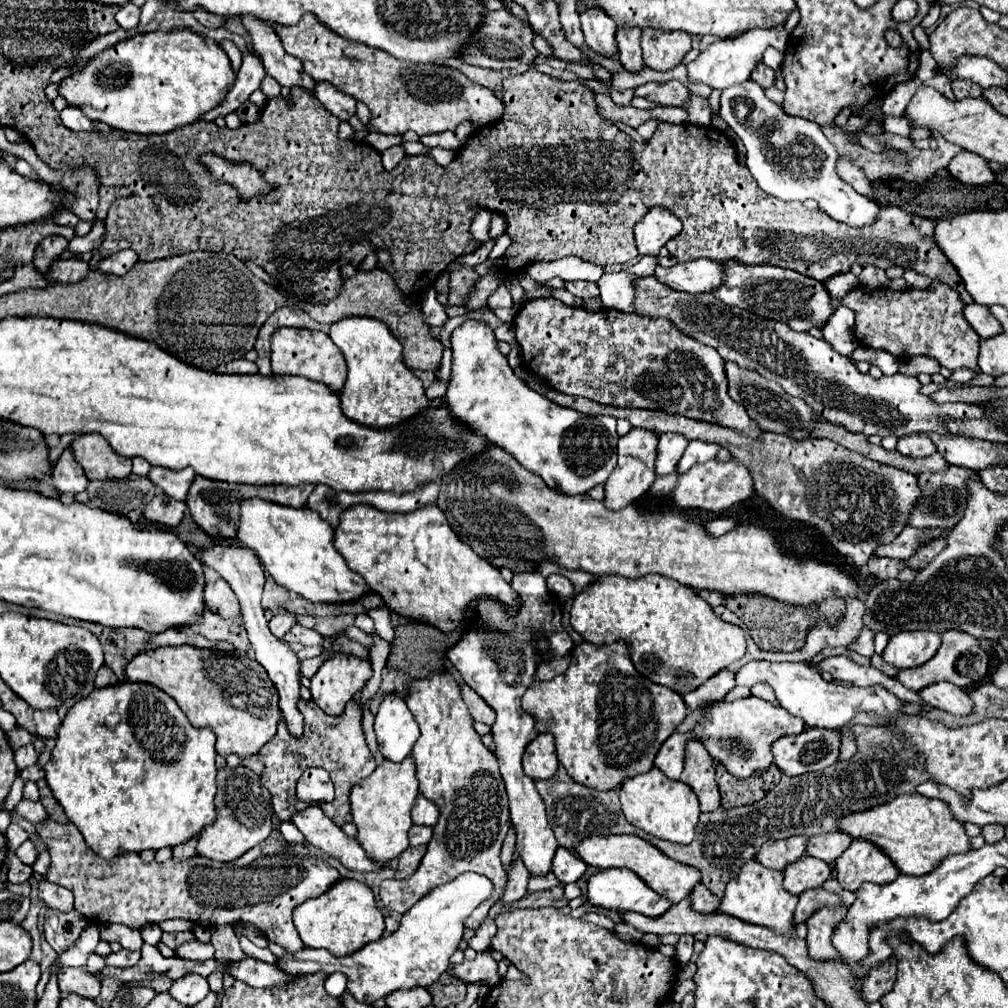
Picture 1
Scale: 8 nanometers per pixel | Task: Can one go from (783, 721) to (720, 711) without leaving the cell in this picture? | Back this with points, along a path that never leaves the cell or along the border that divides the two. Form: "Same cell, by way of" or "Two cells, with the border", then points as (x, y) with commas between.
Same cell, by way of (772, 718)

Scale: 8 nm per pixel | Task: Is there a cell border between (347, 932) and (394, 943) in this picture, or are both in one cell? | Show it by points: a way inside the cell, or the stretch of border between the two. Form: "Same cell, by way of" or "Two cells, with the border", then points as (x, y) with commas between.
Two cells, with the border (304, 947), (325, 949), (333, 956), (342, 958), (362, 950), (363, 946), (382, 939), (386, 934)

